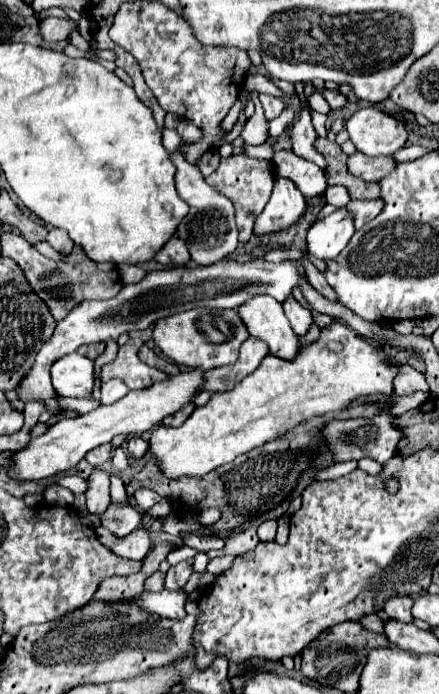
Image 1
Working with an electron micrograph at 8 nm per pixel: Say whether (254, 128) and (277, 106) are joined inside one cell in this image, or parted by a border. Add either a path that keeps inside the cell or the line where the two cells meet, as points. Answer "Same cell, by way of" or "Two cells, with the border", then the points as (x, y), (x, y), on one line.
Two cells, with the border (258, 94), (260, 104), (262, 105), (264, 111), (264, 116), (267, 118), (267, 121), (269, 122)

